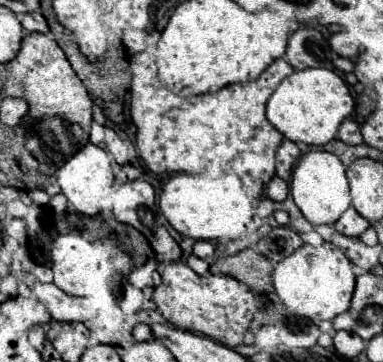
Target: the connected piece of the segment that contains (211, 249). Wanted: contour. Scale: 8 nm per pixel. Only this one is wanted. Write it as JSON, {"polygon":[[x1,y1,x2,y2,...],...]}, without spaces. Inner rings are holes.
{"polygon":[[195,240,193,242,193,254,207,260,207,258,213,258,215,254,215,244,209,242,209,240]]}

